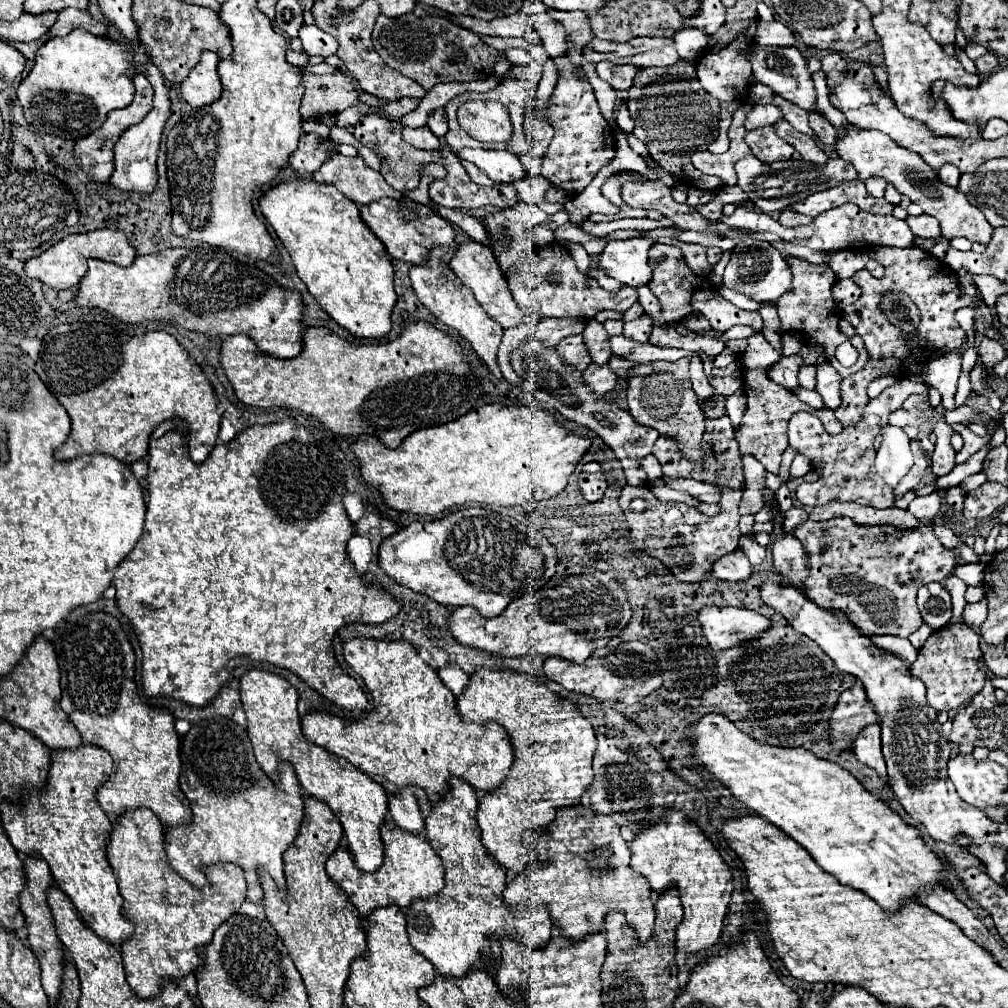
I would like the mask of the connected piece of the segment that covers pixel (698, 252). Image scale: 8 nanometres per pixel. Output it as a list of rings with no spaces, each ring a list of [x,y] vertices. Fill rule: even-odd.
[[[664,238],[662,242],[678,246],[678,248],[684,252],[684,258],[686,258],[686,264],[690,266],[690,270],[692,270],[692,272],[698,272],[698,276],[708,276],[710,264],[708,264],[708,260],[706,260],[706,248],[704,248],[704,246],[684,244],[684,242],[676,240],[676,238]]]

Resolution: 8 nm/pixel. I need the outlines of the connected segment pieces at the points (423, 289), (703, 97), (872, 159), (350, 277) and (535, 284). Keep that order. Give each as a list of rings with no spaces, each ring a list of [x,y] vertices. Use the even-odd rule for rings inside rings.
[[[430,248],[428,254],[428,264],[422,266],[412,266],[410,268],[410,280],[412,280],[412,288],[416,292],[416,296],[422,300],[422,304],[438,318],[442,320],[446,326],[458,330],[466,340],[470,340],[470,344],[474,346],[476,354],[488,364],[490,372],[496,378],[502,378],[502,372],[498,368],[496,362],[496,352],[502,340],[502,326],[496,320],[490,320],[490,316],[486,316],[484,308],[478,304],[478,300],[474,298],[474,294],[470,292],[470,288],[466,288],[458,276],[450,270],[450,266],[442,260],[442,256],[446,254],[446,248]]]
[[[678,60],[668,68],[640,68],[628,96],[628,110],[636,122],[634,136],[646,144],[654,162],[668,170],[678,182],[698,190],[716,192],[724,186],[720,178],[706,176],[690,164],[690,156],[696,150],[708,150],[718,138],[718,100],[700,86],[696,70],[686,60]]]
[[[848,124],[844,138],[840,138],[836,144],[836,152],[846,162],[854,164],[854,168],[858,170],[862,180],[884,178],[900,194],[906,194],[912,202],[920,204],[924,214],[930,214],[940,222],[940,230],[942,230],[944,238],[954,240],[954,238],[962,236],[962,238],[968,238],[970,242],[980,242],[984,246],[990,242],[994,228],[986,222],[980,208],[974,208],[966,200],[966,194],[960,192],[958,188],[942,184],[936,170],[932,170],[918,154],[898,146],[890,136],[886,136],[878,130],[862,130],[862,128]]]
[[[290,178],[266,190],[258,204],[260,212],[288,250],[298,276],[308,286],[308,292],[340,326],[356,338],[380,338],[390,332],[390,314],[398,300],[394,292],[392,260],[382,248],[382,242],[366,228],[366,224],[362,224],[358,206],[350,198],[338,192],[334,184],[320,184],[312,178]]]
[[[558,242],[541,248],[535,247],[528,257],[528,261],[532,262],[530,266],[526,266],[520,274],[508,278],[512,298],[526,314],[542,312],[544,316],[554,316],[554,318],[576,318],[578,316],[578,318],[592,320],[602,310],[626,312],[638,300],[638,292],[632,288],[622,288],[620,292],[608,292],[596,280],[578,272],[566,247]],[[554,272],[560,274],[560,286],[548,284],[548,276]]]

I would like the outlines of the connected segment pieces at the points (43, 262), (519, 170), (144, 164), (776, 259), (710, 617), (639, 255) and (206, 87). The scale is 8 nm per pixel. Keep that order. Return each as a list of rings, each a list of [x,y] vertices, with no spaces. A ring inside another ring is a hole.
[[[102,228],[102,230],[94,230],[94,232],[86,232],[86,234],[66,236],[64,240],[60,240],[52,248],[48,248],[44,254],[30,258],[26,262],[26,274],[30,274],[36,280],[42,280],[46,286],[50,286],[54,290],[66,290],[66,288],[78,286],[78,282],[84,278],[88,258],[100,258],[100,260],[106,260],[106,262],[112,262],[118,266],[130,266],[136,256],[138,254],[130,246],[124,232],[112,230],[112,228]]]
[[[462,148],[458,150],[462,160],[476,164],[488,178],[494,182],[516,182],[524,176],[524,166],[518,156],[512,156],[506,150],[474,150]]]
[[[148,64],[146,66],[146,78],[150,80],[150,84],[154,88],[154,108],[148,112],[148,116],[140,124],[128,128],[120,136],[118,144],[114,146],[116,170],[110,176],[110,182],[116,188],[126,190],[126,192],[140,192],[140,194],[150,194],[156,186],[156,180],[158,180],[156,156],[158,156],[158,150],[160,150],[160,138],[162,138],[164,124],[170,116],[170,100],[168,100],[168,90],[164,86],[164,76],[158,72],[158,68],[154,64]]]
[[[756,242],[750,248],[736,248],[732,252],[724,274],[724,286],[738,290],[756,302],[776,302],[786,290],[790,290],[790,268],[774,246],[768,242]]]
[[[706,606],[698,614],[698,620],[714,650],[738,646],[770,628],[770,620],[758,612],[732,606]]]
[[[638,236],[628,240],[612,240],[600,254],[600,268],[626,286],[646,286],[652,280],[648,266],[648,250],[654,242]]]
[[[202,52],[200,62],[190,70],[190,74],[180,84],[180,96],[192,106],[202,108],[220,98],[222,86],[216,72],[218,56],[214,52]]]

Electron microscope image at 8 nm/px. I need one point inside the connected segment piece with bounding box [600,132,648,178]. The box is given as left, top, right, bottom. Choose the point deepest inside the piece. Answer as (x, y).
(626, 159)

